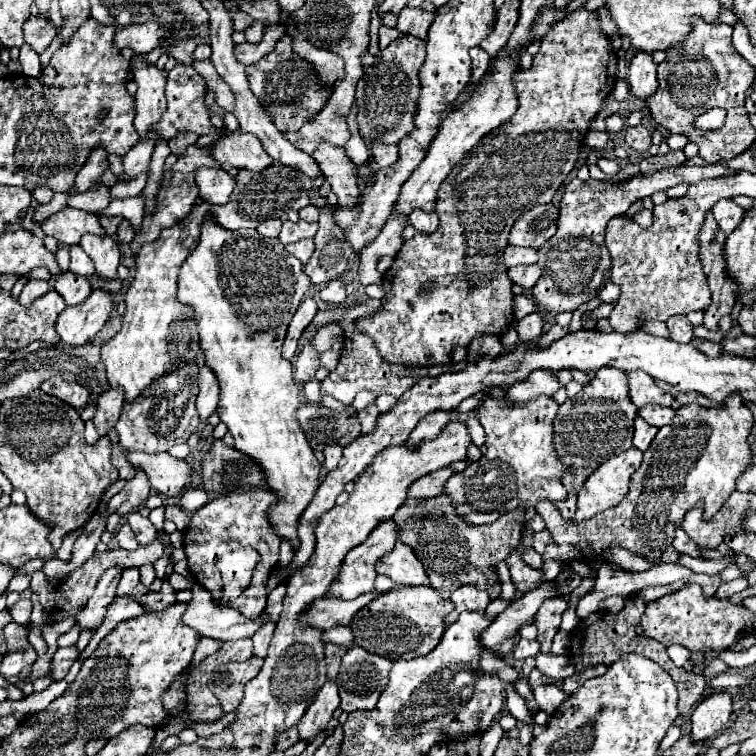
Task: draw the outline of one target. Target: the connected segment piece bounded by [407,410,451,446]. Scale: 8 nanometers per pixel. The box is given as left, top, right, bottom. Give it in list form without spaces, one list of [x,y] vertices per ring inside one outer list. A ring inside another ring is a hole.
[[[437,410],[437,412],[431,412],[427,414],[419,424],[417,428],[411,432],[407,444],[409,446],[417,446],[421,440],[433,440],[441,434],[441,430],[445,428],[445,424],[451,422],[451,414],[449,412],[443,412],[443,410]]]

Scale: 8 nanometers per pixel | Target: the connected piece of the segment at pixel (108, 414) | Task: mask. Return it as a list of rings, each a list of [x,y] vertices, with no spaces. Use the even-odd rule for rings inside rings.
[[[111,388],[107,392],[103,392],[95,406],[97,406],[97,414],[93,418],[93,424],[99,432],[99,436],[107,436],[113,428],[115,428],[115,422],[119,420],[121,416],[121,408],[123,408],[123,392],[121,388]]]

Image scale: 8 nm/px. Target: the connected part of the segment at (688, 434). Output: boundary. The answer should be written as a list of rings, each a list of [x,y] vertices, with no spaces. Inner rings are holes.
[[[735,392],[733,396],[727,396],[719,408],[703,408],[695,402],[683,404],[675,410],[673,424],[659,428],[653,444],[643,454],[641,468],[633,474],[627,496],[615,508],[609,508],[581,524],[565,520],[553,502],[539,502],[535,510],[545,520],[553,540],[557,544],[577,546],[583,558],[599,556],[607,552],[609,546],[623,546],[649,562],[655,562],[661,558],[663,550],[671,546],[685,512],[697,504],[697,500],[705,500],[707,520],[711,520],[731,496],[739,476],[721,476],[721,464],[725,460],[727,466],[743,466],[733,460],[737,450],[749,450],[749,456],[753,454],[747,444],[751,426],[751,410]],[[737,442],[743,442],[743,446],[737,446]]]

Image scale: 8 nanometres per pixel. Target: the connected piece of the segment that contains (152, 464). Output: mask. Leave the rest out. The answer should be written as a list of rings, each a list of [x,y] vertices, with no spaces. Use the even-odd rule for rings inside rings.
[[[129,452],[129,464],[147,474],[151,488],[165,494],[177,496],[191,482],[191,468],[183,460],[171,458],[167,452],[147,454],[147,452]]]

